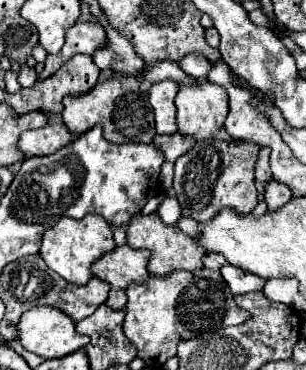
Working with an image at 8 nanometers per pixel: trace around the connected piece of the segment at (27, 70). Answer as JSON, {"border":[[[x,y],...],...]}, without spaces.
{"border":[[[24,66],[24,68],[20,68],[20,74],[18,74],[18,82],[26,88],[26,86],[32,86],[34,82],[36,82],[36,78],[38,78],[38,72],[34,70],[34,66]]]}

